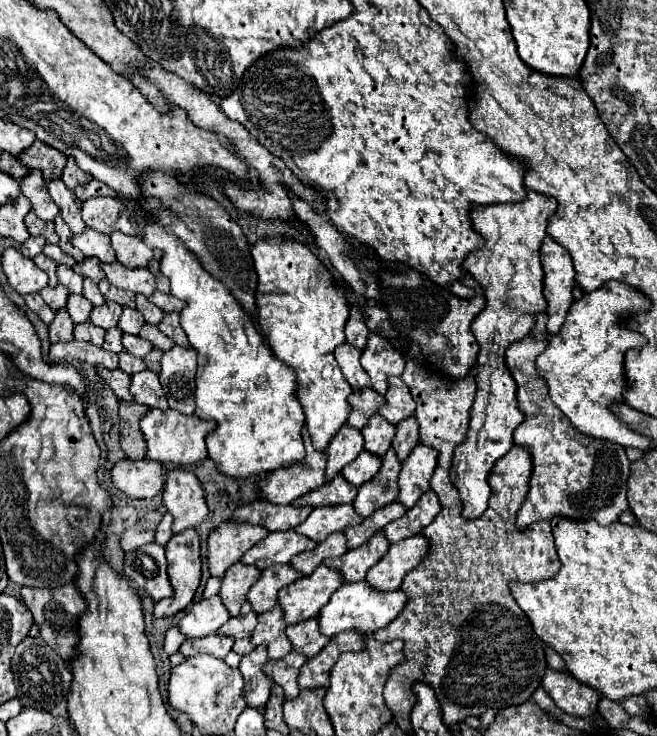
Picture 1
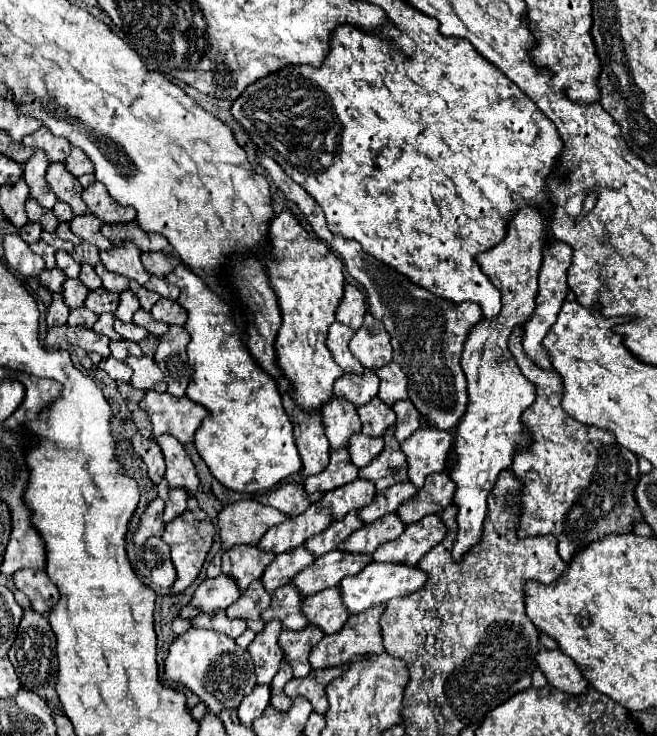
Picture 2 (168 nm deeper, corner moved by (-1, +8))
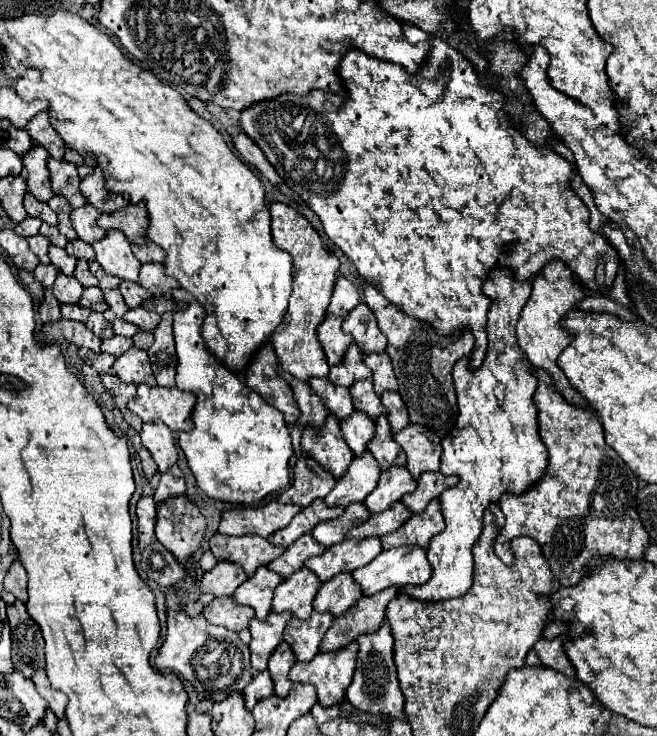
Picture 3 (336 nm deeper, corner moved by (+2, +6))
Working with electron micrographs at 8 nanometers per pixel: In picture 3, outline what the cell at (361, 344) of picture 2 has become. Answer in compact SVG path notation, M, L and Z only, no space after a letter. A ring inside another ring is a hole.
M360 302L350 314L344 316L344 332L352 334L362 354L382 352L386 348L386 336L380 332L372 310Z

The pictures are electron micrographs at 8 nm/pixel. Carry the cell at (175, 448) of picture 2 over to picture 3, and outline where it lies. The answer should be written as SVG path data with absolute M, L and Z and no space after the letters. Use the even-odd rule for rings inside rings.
M160 420L144 424L140 430L140 440L158 464L158 472L166 472L172 464L176 464L178 452L174 446L172 432L170 428L166 428L166 424L162 424Z

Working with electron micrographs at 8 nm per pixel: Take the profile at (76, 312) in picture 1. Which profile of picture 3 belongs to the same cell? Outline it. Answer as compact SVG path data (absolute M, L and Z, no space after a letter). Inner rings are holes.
M58 274L52 284L52 294L60 300L60 304L78 304L82 290L82 284L78 284L74 276L66 274Z

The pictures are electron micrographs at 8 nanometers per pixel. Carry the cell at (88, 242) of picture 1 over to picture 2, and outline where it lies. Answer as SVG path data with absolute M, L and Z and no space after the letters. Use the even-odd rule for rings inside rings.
M81 214L71 220L71 230L75 236L83 238L89 244L95 244L99 250L109 250L113 244L101 234L101 220L93 214Z

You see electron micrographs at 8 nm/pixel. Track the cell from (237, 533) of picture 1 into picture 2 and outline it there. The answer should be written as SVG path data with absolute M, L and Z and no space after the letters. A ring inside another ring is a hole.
M239 500L225 506L217 516L223 550L231 550L237 544L255 546L271 526L281 524L285 518L289 518L285 512L281 514L281 510L255 500Z

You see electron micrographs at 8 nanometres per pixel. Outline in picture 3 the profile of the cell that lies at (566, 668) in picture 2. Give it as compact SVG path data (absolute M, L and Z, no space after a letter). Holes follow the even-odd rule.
M558 636L554 640L544 640L542 638L542 640L538 640L538 644L534 648L536 648L536 652L540 656L540 662L544 666L548 666L556 672L562 672L568 678L574 678L576 672L574 672L568 656L564 652L564 642L566 640L568 640L568 636Z

